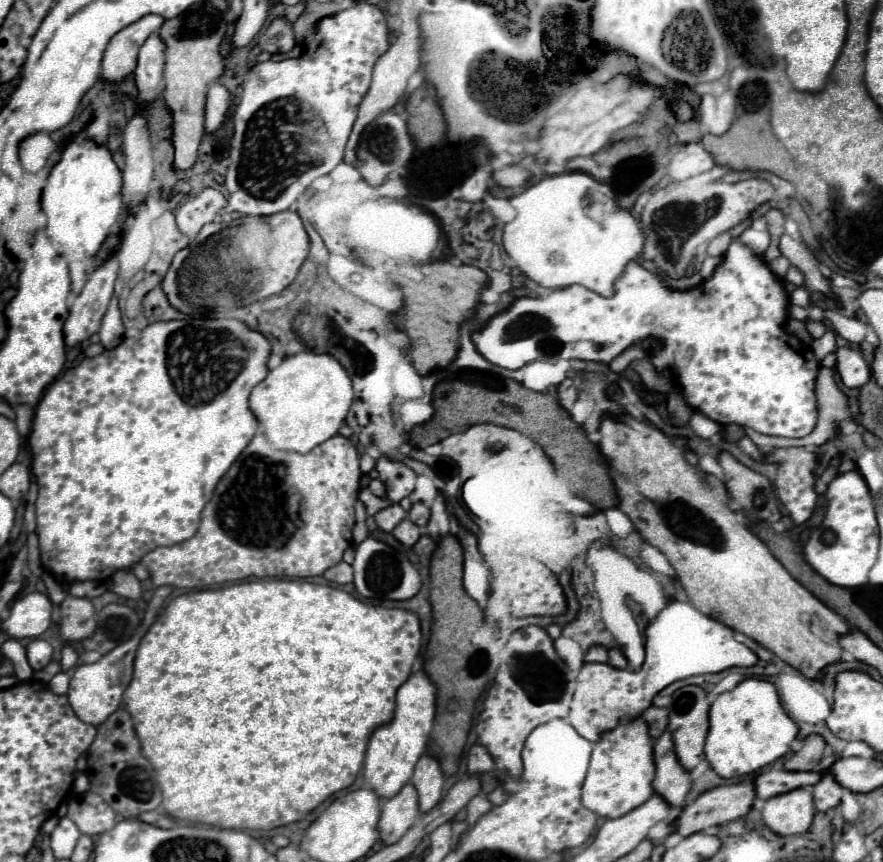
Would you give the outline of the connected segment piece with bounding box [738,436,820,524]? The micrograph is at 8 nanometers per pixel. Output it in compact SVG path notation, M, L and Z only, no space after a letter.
M744 436L740 442L738 442L744 452L754 458L756 462L776 462L778 464L778 472L776 472L776 480L774 480L774 486L776 486L776 494L780 498L780 502L784 504L784 508L790 512L792 520L796 524L802 524L806 522L812 512L814 512L814 506L816 506L816 500L818 500L818 494L814 490L814 484L818 480L818 474L816 474L816 468L820 464L820 458L818 454L806 450L806 448L772 448L772 450L760 450L748 436Z

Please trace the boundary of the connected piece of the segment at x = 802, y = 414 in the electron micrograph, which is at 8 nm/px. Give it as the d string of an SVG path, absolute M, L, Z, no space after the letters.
M732 242L728 252L724 254L724 262L716 268L714 276L710 280L706 280L704 284L700 284L698 288L694 290L686 290L686 292L678 292L678 290L670 290L666 288L666 284L652 272L644 270L640 264L636 262L630 262L626 266L626 270L616 278L614 282L614 294L610 298L604 298L580 284L574 284L574 286L568 286L568 288L560 288L560 290L554 290L550 292L548 296L544 298L530 298L530 296L522 296L522 298L516 298L504 312L492 316L484 328L480 328L478 332L472 334L472 342L476 346L476 350L492 364L500 366L500 368L508 368L508 370L518 370L522 368L524 364L528 362L534 362L534 360L542 360L542 362L556 362L560 358L578 358L578 360L600 360L600 362L612 362L620 352L624 352L628 346L648 338L648 336L654 336L662 342L660 350L652 356L652 362L658 370L664 370L664 368L670 368L676 372L676 378L680 378L680 384L684 388L684 398L690 406L698 408L702 414L706 414L708 418L712 418L714 422L718 424L740 424L740 426L748 426L748 428L754 428L762 434L770 434L770 436L788 436L788 438L794 438L796 434L810 434L816 426L816 396L814 396L814 380L816 380L816 372L818 372L818 364L814 360L808 360L802 352L802 344L798 338L782 332L784 328L784 322L788 318L788 296L782 288L782 282L770 272L770 268L764 264L764 260L760 256L756 256L750 248L746 248L744 244L740 242Z

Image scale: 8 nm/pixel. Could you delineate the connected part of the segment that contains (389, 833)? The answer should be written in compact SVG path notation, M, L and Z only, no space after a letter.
M406 784L394 798L382 802L382 812L378 820L380 842L384 846L396 844L416 822L418 814L420 808L416 800L416 788L412 788L412 784Z

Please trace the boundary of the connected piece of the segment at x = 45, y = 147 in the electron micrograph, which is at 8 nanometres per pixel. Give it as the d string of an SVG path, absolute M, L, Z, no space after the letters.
M38 132L36 136L28 136L20 144L20 162L26 172L38 172L46 166L48 158L56 150L56 142L46 132Z

